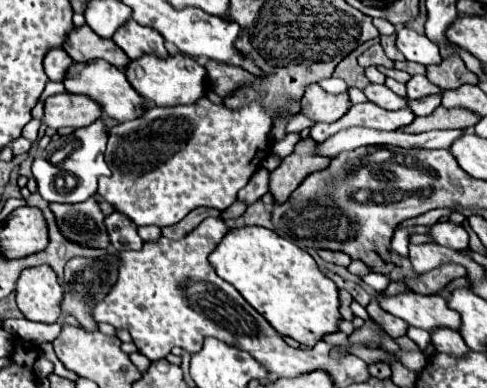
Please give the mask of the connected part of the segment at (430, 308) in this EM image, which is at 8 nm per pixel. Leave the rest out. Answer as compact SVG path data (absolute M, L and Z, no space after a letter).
M375 292L375 300L385 312L427 332L431 332L433 328L459 328L459 314L451 310L445 298L439 294L423 296L415 292L403 292L397 296L385 296Z

